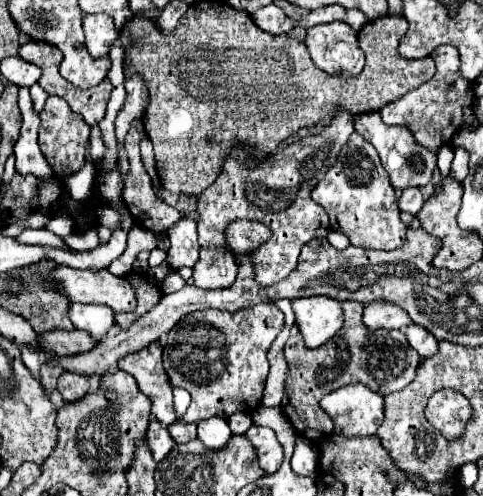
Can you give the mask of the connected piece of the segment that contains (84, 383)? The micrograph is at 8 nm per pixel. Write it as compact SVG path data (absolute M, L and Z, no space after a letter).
M65 371L57 381L57 391L63 395L65 403L73 403L73 401L83 399L89 393L89 387L91 387L89 377L79 375L79 373L71 373L71 371Z

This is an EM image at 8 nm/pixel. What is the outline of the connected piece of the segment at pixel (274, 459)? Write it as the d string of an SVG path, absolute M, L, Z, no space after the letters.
M251 425L251 429L245 433L245 437L253 443L259 463L265 469L265 473L275 473L279 469L279 465L283 463L283 449L275 437L275 431L269 427Z

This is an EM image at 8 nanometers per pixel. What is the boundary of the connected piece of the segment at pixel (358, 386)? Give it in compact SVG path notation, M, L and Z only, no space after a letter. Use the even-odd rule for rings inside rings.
M351 383L331 391L319 403L331 417L335 435L367 437L383 423L383 397L367 389L363 383Z

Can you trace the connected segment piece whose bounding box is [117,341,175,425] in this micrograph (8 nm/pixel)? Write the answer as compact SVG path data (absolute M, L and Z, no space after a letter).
M153 341L149 347L119 359L117 365L121 371L133 375L141 393L151 399L151 415L163 425L171 425L175 409L171 383L161 361L161 341Z

